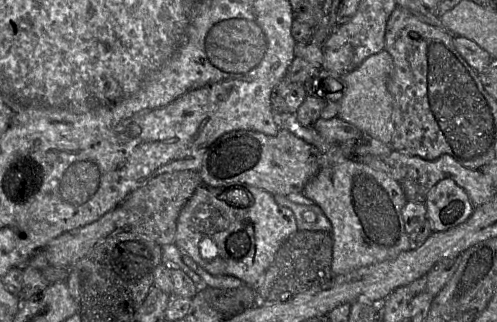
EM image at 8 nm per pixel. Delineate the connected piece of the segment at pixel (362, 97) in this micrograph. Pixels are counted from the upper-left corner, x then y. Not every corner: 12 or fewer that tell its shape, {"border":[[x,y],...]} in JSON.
{"border":[[384,49],[341,77],[338,117],[391,145],[393,59]]}

